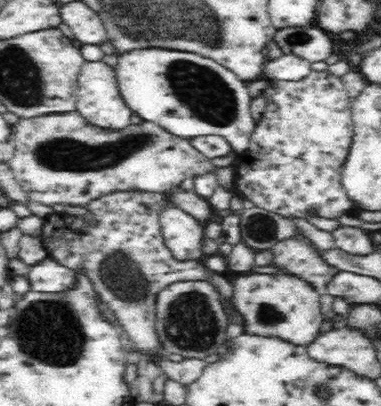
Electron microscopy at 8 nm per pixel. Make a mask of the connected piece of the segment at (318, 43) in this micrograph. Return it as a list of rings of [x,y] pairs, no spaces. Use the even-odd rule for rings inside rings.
[[[293,27],[277,31],[275,38],[283,53],[295,53],[306,61],[326,61],[335,52],[333,39],[329,33],[317,27]]]

